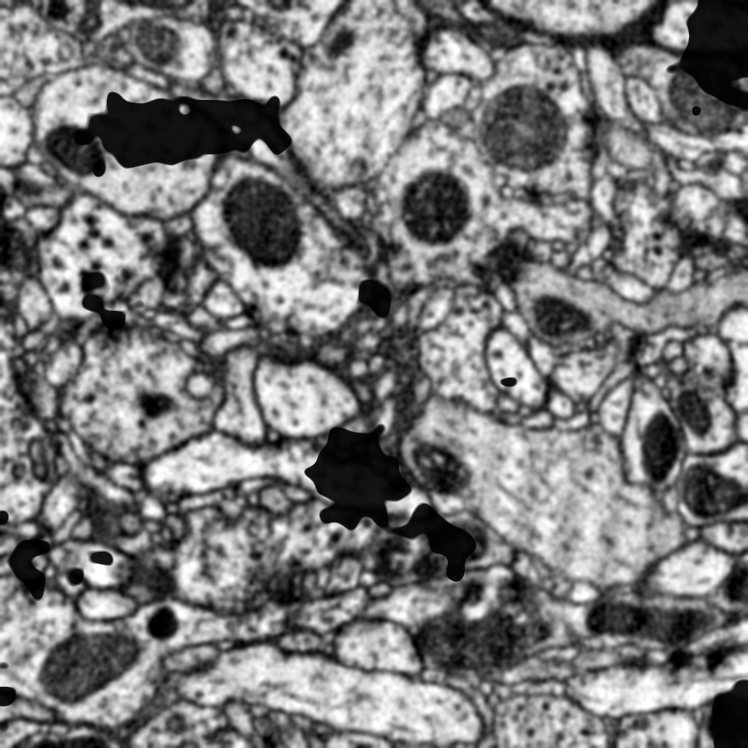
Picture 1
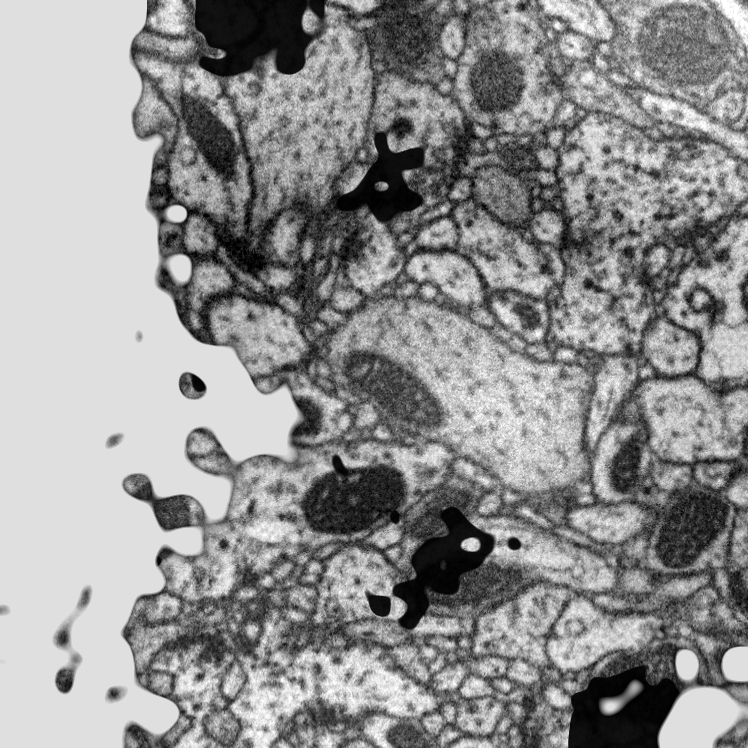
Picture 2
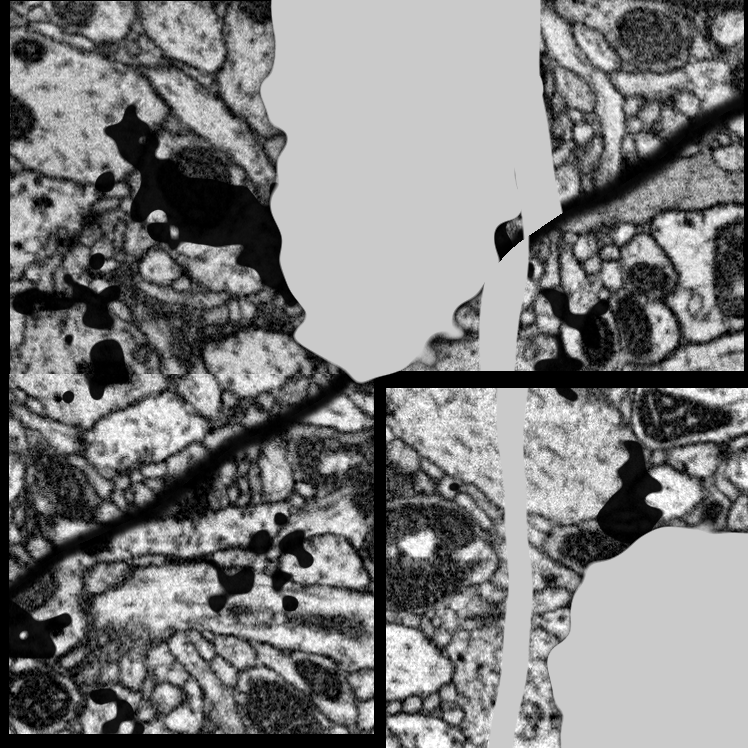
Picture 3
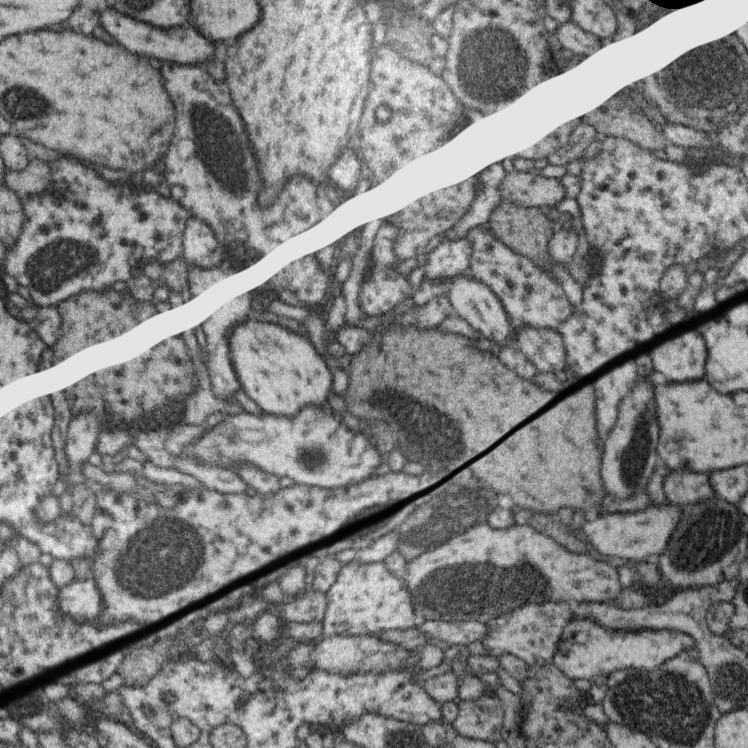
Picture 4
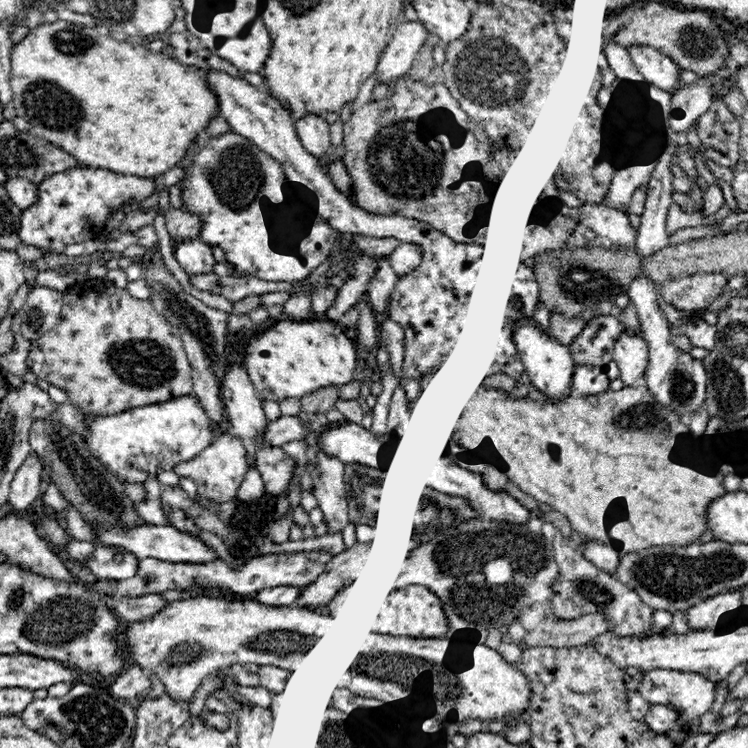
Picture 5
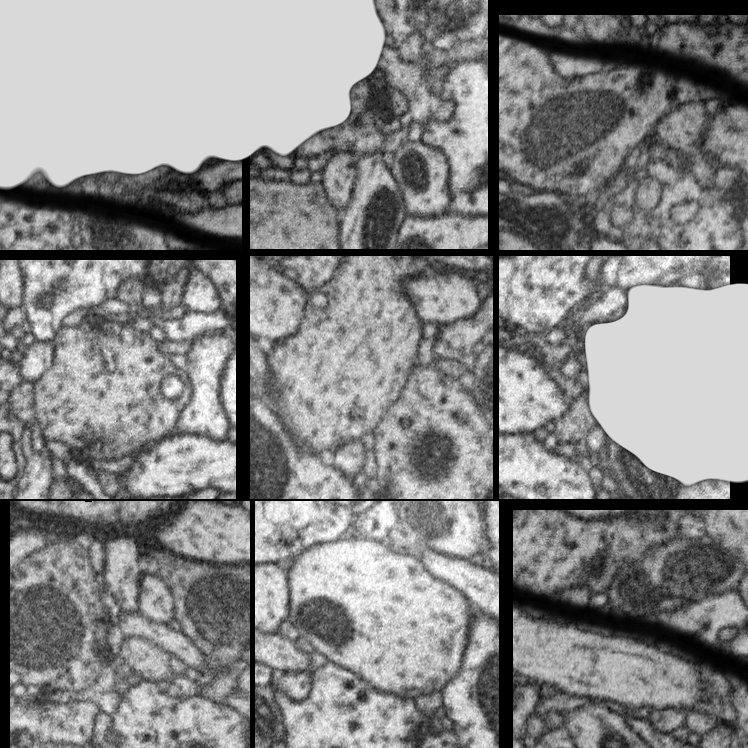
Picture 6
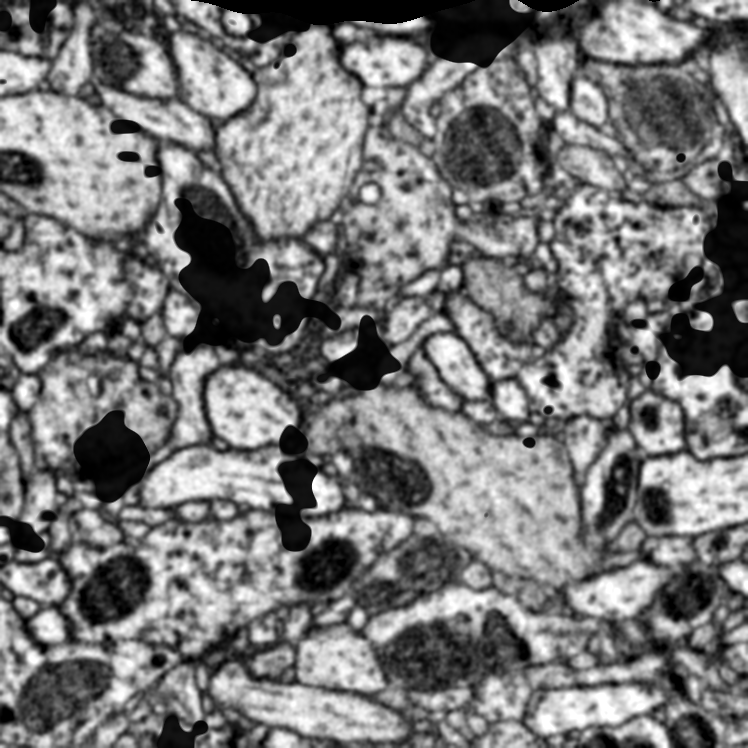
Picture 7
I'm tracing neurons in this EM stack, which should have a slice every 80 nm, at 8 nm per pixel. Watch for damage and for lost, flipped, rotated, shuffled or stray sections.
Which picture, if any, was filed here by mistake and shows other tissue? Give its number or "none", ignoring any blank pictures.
none

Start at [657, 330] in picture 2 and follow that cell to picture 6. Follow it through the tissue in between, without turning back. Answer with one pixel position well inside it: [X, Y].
[422, 173]

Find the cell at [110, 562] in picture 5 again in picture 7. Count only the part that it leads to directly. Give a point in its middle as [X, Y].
[50, 627]

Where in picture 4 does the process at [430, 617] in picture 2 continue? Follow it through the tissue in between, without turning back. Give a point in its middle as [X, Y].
[453, 633]

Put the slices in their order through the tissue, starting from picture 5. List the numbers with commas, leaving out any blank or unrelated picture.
5, 3, 1, 6, 7, 4, 2

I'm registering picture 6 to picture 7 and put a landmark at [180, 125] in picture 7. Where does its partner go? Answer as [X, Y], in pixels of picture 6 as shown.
[482, 583]

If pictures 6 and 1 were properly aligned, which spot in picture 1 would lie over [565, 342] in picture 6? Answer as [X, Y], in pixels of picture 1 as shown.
[342, 344]

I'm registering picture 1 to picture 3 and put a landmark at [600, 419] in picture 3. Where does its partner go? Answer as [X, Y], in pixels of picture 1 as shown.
[650, 494]

